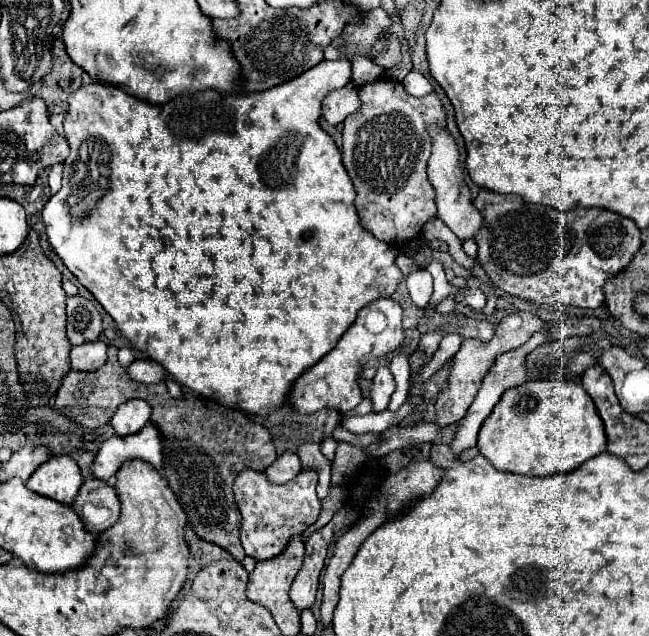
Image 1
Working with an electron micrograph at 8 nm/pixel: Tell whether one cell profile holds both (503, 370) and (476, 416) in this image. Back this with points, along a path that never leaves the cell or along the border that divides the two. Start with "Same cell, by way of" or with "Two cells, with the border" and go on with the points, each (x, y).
Same cell, by way of (478, 416)

